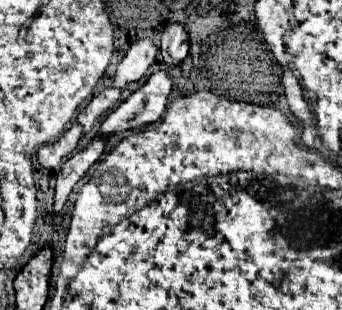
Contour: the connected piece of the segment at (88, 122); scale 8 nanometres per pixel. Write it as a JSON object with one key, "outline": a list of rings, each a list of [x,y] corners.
{"outline":[[[106,88],[100,94],[96,94],[90,100],[90,104],[78,114],[78,122],[84,126],[84,132],[88,134],[94,128],[96,120],[102,114],[106,114],[108,110],[112,110],[120,102],[120,98],[122,98],[122,90],[118,90],[118,88]]]}

